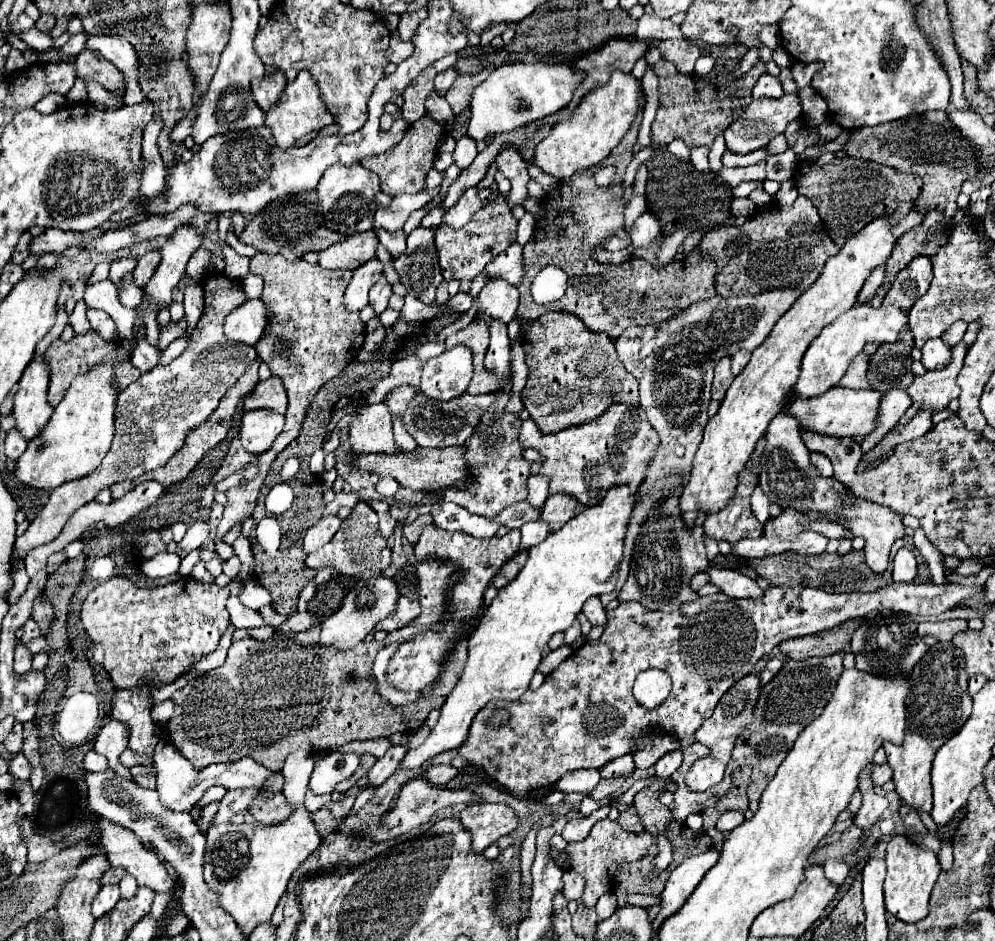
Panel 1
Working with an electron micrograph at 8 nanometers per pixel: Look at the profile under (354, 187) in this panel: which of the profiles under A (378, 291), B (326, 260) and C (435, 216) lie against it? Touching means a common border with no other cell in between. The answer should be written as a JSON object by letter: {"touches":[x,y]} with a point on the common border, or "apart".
{"A":"apart","B":{"touches":[360,232]},"C":"apart"}

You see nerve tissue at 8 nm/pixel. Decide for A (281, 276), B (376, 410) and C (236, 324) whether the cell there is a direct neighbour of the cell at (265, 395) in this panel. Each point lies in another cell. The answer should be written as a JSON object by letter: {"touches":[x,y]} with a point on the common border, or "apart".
{"A":{"touches":[285,390]},"B":"apart","C":"apart"}

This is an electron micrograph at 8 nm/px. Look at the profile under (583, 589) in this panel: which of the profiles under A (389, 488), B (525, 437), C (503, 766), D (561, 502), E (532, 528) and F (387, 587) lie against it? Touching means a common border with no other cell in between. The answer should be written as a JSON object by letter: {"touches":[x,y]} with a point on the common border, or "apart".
{"A":"apart","B":{"touches":[610,491]},"C":{"touches":[483,709]},"D":{"touches":[567,522]},"E":{"touches":[538,543]},"F":"apart"}

